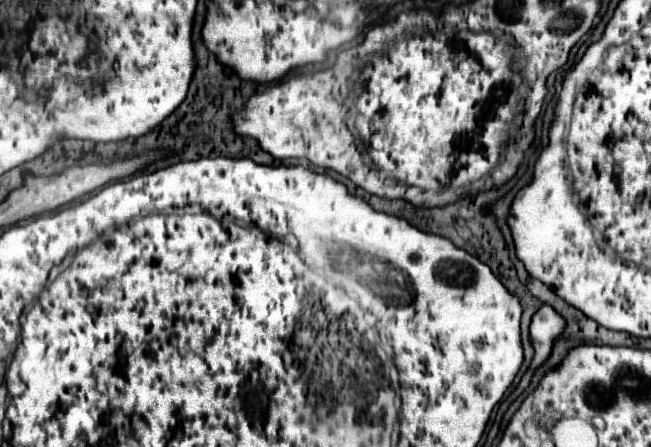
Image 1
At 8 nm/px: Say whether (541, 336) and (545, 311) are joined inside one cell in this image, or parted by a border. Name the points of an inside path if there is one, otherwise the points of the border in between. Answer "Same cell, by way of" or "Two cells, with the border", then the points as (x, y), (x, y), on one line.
Same cell, by way of (550, 324)

